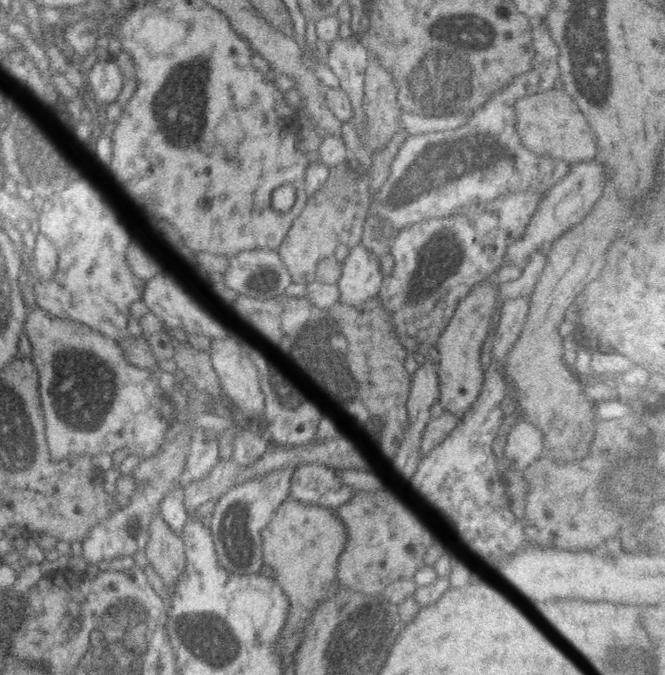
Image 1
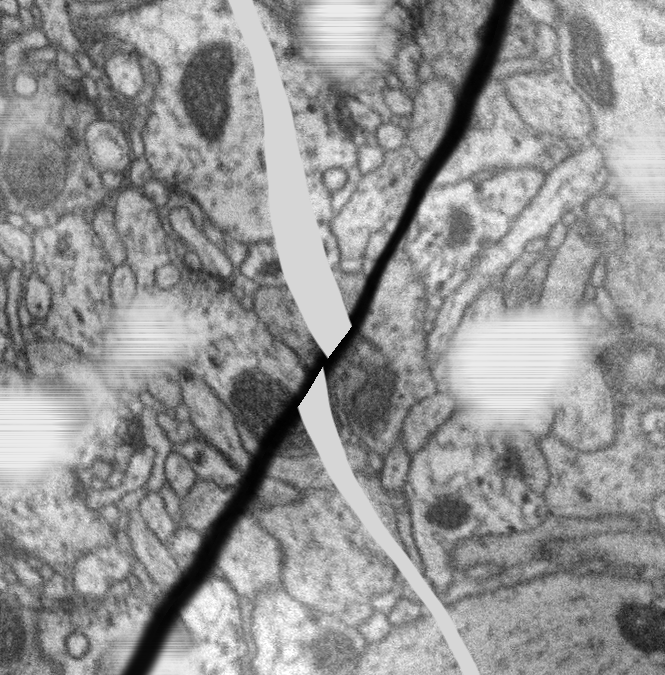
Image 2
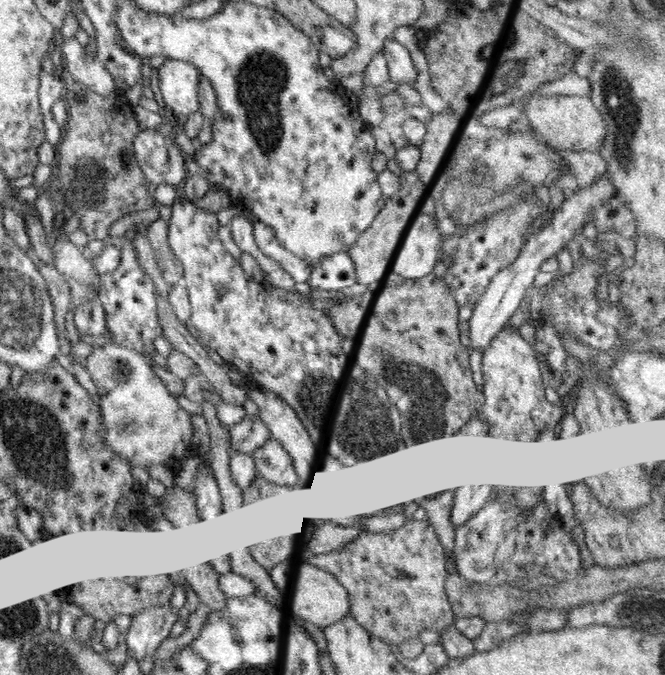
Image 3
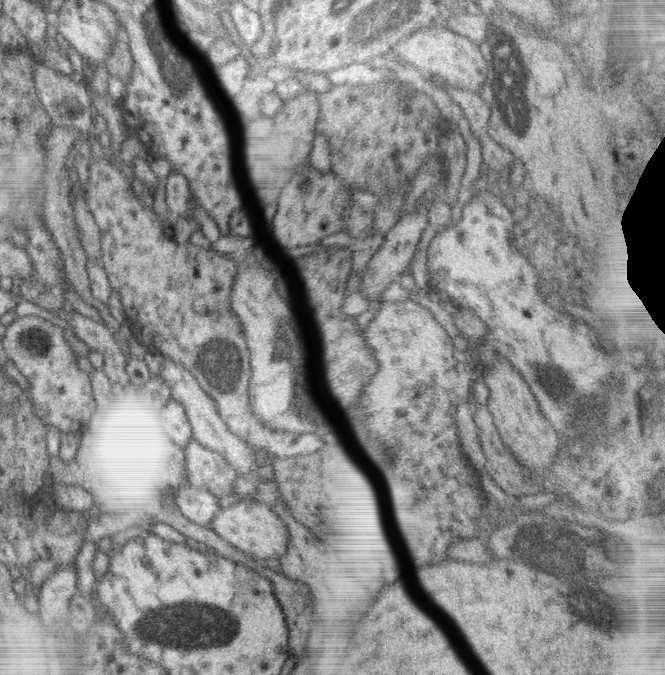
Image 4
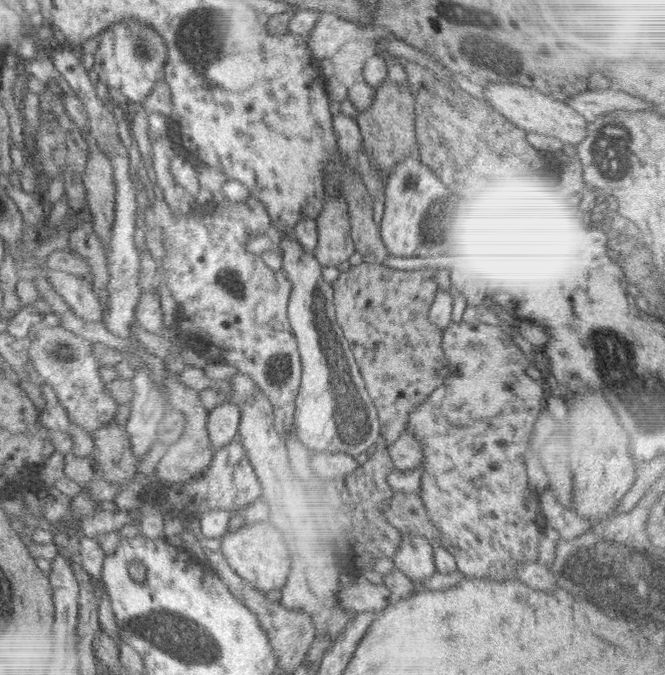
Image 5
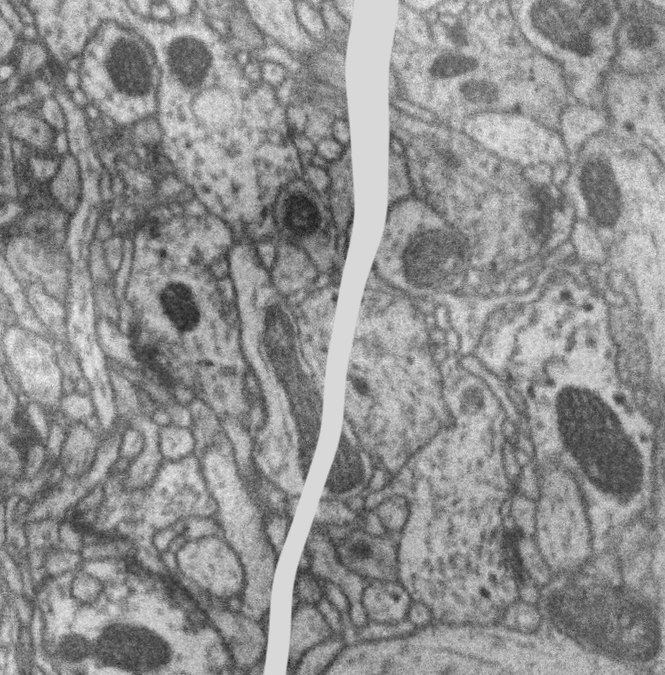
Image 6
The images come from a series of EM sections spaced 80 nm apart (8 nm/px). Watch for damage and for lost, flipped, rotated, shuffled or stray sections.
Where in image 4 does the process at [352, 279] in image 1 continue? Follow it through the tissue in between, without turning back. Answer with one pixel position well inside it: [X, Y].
[312, 209]

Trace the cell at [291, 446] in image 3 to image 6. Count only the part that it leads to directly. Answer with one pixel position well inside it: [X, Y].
[243, 523]

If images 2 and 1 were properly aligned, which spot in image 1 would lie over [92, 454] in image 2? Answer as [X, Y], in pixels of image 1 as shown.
[114, 432]

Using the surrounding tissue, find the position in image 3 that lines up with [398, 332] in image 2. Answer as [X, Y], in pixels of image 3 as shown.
[437, 354]

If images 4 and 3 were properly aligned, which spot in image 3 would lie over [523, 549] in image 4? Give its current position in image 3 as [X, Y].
[619, 615]

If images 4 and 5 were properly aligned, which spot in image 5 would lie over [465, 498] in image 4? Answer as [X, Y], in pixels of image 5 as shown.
[521, 518]

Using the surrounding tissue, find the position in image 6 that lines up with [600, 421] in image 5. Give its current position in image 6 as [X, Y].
[558, 473]

